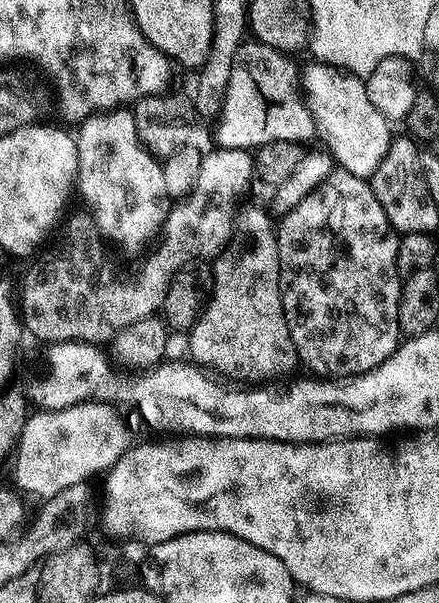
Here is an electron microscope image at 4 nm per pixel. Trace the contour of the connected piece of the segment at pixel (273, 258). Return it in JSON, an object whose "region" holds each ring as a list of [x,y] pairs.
{"region":[[[250,235],[243,245],[227,247],[217,255],[214,265],[214,290],[197,321],[188,330],[193,364],[234,383],[262,383],[265,377],[286,373],[296,365],[294,344],[284,319],[282,296],[278,286],[278,238]]]}

